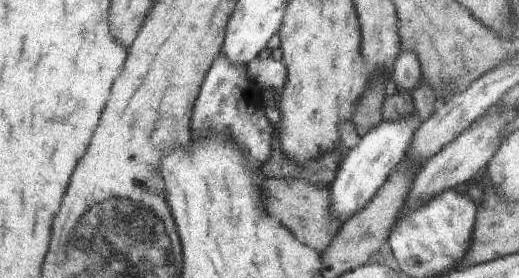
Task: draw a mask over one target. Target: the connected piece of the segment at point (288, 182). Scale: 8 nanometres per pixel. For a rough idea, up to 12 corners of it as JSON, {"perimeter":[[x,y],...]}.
{"perimeter":[[266,179],[274,221],[317,252],[341,226],[329,190]]}

